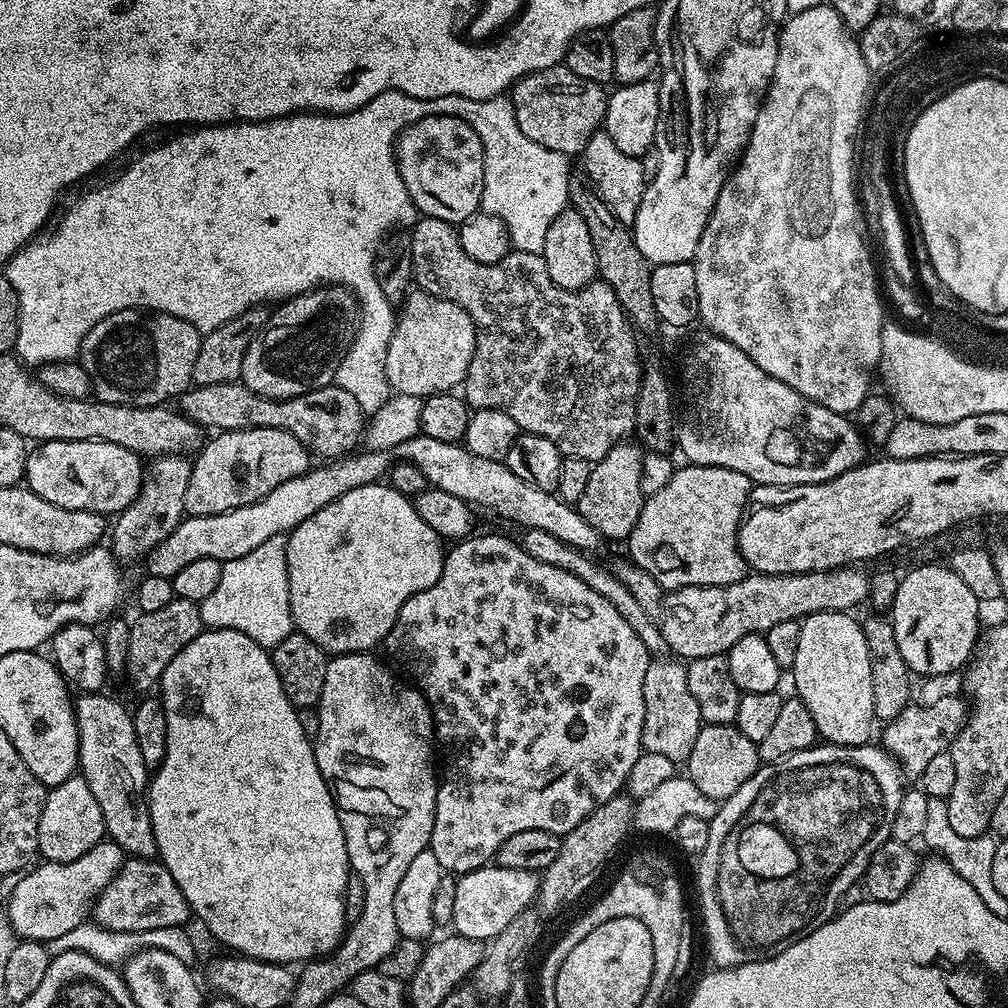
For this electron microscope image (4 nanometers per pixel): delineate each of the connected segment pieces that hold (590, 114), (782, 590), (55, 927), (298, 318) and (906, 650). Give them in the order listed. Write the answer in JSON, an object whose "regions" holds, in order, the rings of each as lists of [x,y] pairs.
{"regions":[[[[563,66],[523,76],[510,89],[518,130],[522,130],[526,138],[538,142],[538,146],[558,150],[569,158],[579,157],[586,142],[590,142],[595,132],[601,131],[608,98],[605,85],[581,78],[579,74],[574,74],[574,70]]],[[[623,558],[616,565],[611,565],[613,576],[634,594],[634,599],[650,614],[654,626],[666,638],[668,652],[681,661],[697,660],[707,656],[723,656],[739,642],[741,638],[766,634],[779,622],[803,619],[814,612],[850,612],[858,604],[867,601],[871,581],[869,577],[854,566],[832,569],[831,572],[801,572],[798,575],[766,576],[763,573],[751,573],[744,580],[722,586],[690,586],[665,590],[646,570],[642,570],[631,559]]],[[[105,838],[90,850],[86,850],[82,858],[74,858],[74,862],[65,864],[40,862],[40,865],[37,863],[31,870],[25,871],[21,881],[7,897],[6,915],[17,937],[21,941],[45,942],[59,938],[87,921],[96,899],[116,877],[125,859],[126,853],[113,840]]],[[[330,284],[322,288],[314,288],[283,301],[277,312],[273,311],[268,318],[268,326],[250,342],[250,350],[246,350],[246,358],[242,358],[240,380],[254,394],[265,396],[267,400],[289,400],[319,388],[327,388],[335,381],[336,371],[346,358],[350,346],[356,337],[356,329],[360,323],[360,303],[348,288],[338,284]]],[[[924,564],[901,575],[890,609],[898,650],[902,650],[909,672],[917,677],[948,676],[955,668],[963,669],[971,661],[982,632],[981,601],[974,598],[958,574],[940,564]]]]}

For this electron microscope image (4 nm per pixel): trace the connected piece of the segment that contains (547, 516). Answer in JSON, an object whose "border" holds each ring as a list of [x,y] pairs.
{"border":[[[421,434],[399,444],[394,456],[397,461],[418,466],[431,487],[446,490],[446,494],[454,494],[454,498],[467,500],[473,506],[481,504],[497,512],[502,519],[521,524],[521,529],[546,530],[546,534],[554,534],[554,538],[562,538],[562,542],[589,554],[595,553],[595,548],[602,544],[598,530],[582,518],[575,506],[560,499],[555,492],[538,490],[538,486],[522,482],[505,461],[478,458],[478,454],[464,447],[463,443],[438,442],[438,438]]]}

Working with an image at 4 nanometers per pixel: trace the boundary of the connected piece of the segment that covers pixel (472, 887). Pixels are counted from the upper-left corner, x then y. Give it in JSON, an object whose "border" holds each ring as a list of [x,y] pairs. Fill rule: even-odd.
{"border":[[[485,866],[465,872],[456,880],[454,918],[455,935],[471,940],[492,941],[518,915],[533,907],[540,891],[540,876],[535,872]]]}

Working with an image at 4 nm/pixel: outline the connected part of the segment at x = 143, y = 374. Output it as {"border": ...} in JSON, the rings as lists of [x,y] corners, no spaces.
{"border":[[[127,308],[102,318],[86,334],[78,363],[90,374],[95,399],[118,406],[154,408],[175,401],[193,387],[194,362],[198,362],[201,339],[201,332],[182,318]]]}

